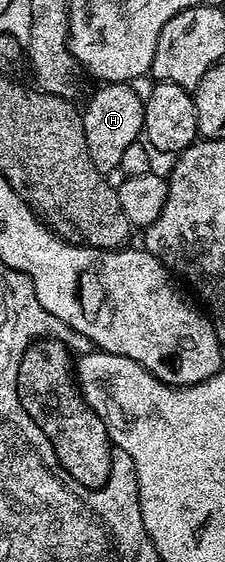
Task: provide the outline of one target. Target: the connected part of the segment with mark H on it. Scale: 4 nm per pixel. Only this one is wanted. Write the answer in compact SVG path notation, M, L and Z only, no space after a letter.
M105 83L89 99L89 104L83 107L81 120L83 129L87 133L87 153L91 153L91 161L95 169L103 173L116 172L123 161L123 153L132 143L138 142L142 138L145 130L145 99L137 96L136 86L129 83Z

